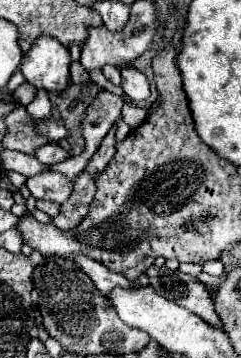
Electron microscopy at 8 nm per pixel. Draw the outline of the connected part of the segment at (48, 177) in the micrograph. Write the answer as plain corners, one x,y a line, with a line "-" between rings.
42,171
28,179
28,189
34,199
46,199
62,205
72,195
74,183
62,173

